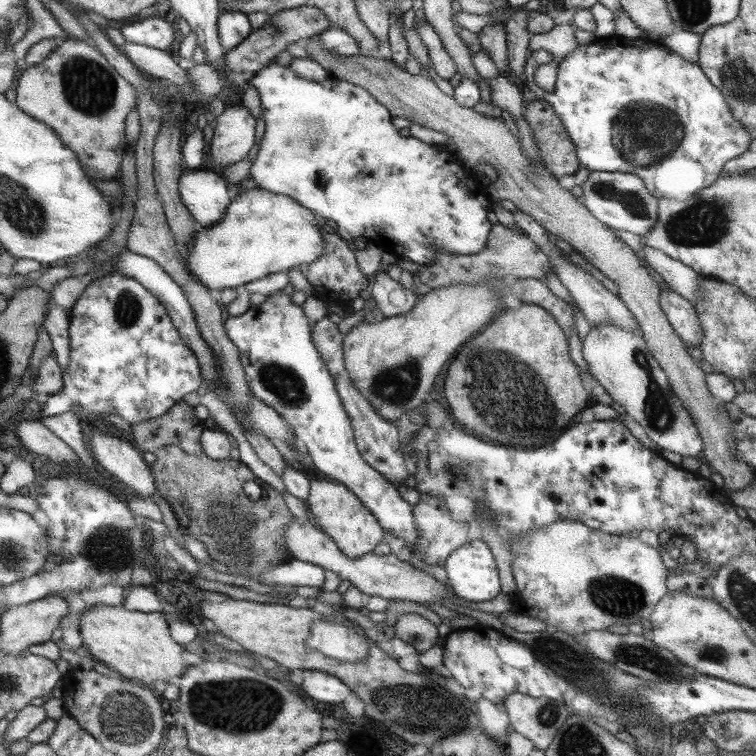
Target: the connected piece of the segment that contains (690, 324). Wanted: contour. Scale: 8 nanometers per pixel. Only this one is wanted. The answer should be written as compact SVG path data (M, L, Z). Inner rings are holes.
M661 289L659 294L660 309L668 317L668 323L684 339L686 345L698 346L702 337L697 315L688 300L670 289Z

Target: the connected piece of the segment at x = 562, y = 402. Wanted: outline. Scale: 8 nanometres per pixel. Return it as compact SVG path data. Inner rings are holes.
M522 304L516 310L503 308L485 330L461 346L461 350L458 350L459 364L452 362L448 366L444 392L451 414L463 426L475 430L475 433L479 432L481 436L487 436L489 440L501 442L501 446L517 446L519 450L527 451L527 448L536 449L553 444L568 430L569 420L577 412L583 411L589 398L567 352L565 334L543 307Z

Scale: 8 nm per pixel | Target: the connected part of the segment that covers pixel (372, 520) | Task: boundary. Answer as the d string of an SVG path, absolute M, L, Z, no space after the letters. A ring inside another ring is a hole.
M314 480L305 499L312 522L337 545L347 558L364 556L379 545L381 525L375 515L345 485Z

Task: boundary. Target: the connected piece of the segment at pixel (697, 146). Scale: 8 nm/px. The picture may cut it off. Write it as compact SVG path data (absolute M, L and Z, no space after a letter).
M605 32L588 45L578 45L559 62L551 92L535 85L533 73L537 67L549 64L553 56L545 50L531 51L527 56L523 89L531 90L535 98L545 99L553 106L576 146L576 157L583 168L590 172L636 174L658 200L685 201L691 194L711 186L723 172L724 164L743 154L752 142L748 130L733 116L721 90L712 85L700 67L685 62L659 41L623 39Z

